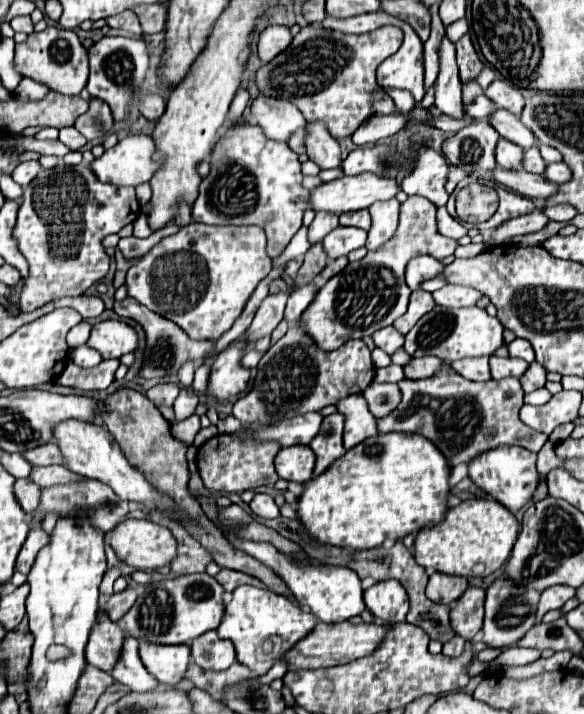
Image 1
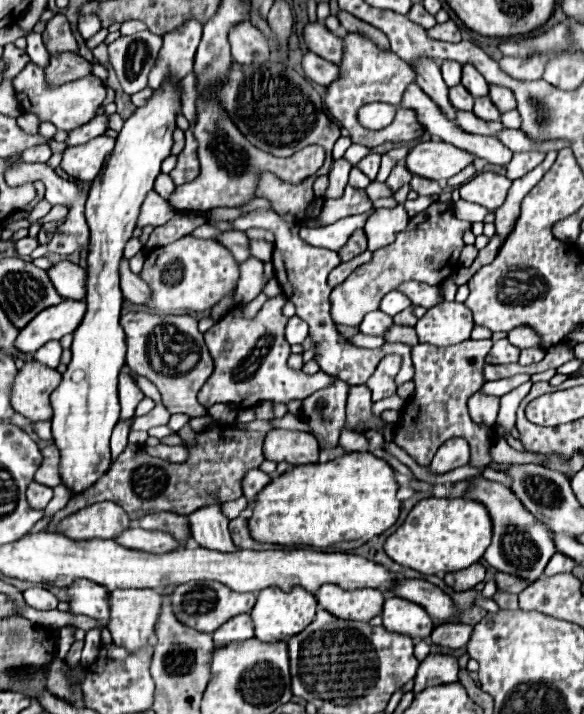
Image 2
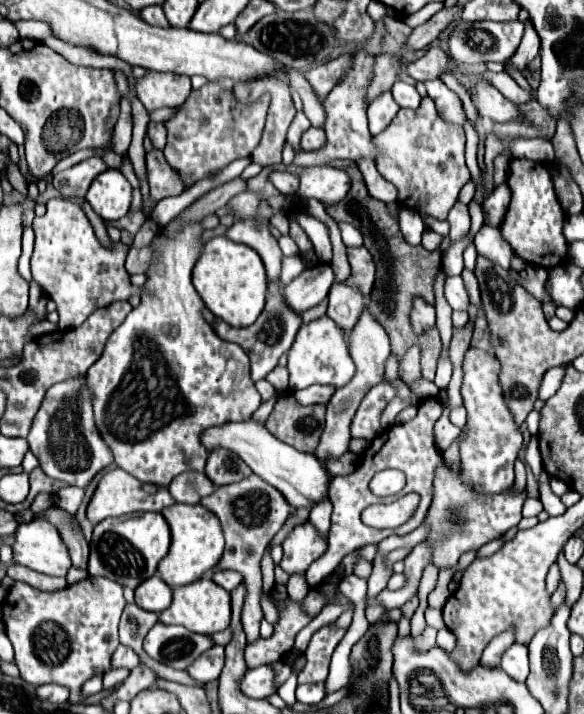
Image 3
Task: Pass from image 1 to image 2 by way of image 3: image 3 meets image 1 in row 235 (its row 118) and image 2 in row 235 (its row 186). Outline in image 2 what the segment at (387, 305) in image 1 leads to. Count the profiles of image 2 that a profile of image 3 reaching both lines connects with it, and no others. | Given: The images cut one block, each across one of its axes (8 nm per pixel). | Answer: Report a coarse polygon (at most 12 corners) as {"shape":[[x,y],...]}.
{"shape":[[450,202],[414,216],[330,302],[358,326],[406,280],[442,284],[472,224]]}

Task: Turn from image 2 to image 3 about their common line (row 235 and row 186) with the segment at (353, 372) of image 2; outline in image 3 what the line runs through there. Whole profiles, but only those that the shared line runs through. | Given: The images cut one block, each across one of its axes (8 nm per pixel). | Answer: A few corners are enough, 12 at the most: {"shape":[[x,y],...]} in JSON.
{"shape":[[272,172],[268,178],[282,194],[296,194],[300,182],[290,172]]}

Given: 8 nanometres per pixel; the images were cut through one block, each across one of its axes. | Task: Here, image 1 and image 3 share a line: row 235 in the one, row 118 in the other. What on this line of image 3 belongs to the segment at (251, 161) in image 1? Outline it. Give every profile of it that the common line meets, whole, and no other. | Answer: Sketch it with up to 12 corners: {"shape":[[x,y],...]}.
{"shape":[[282,78],[236,86],[238,102],[270,94],[260,144],[250,154],[260,166],[280,164],[286,132],[296,116]]}

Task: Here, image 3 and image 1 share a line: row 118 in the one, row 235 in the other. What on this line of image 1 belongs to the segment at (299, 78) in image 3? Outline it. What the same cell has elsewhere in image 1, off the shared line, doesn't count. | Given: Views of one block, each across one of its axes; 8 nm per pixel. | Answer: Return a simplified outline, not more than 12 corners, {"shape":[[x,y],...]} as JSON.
{"shape":[[320,212],[308,228],[308,240],[316,244],[338,226],[338,214]]}

